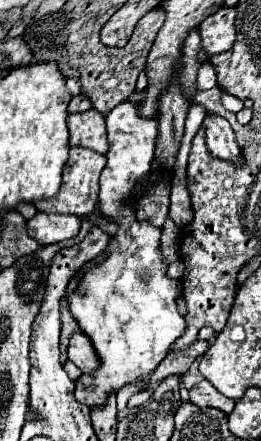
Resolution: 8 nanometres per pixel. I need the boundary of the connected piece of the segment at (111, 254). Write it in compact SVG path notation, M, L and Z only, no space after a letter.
M124 101L106 115L106 127L110 149L106 153L108 163L100 177L98 211L116 223L118 231L108 241L104 263L86 269L76 289L68 293L68 309L80 329L90 337L100 359L94 373L76 379L74 397L90 409L104 407L110 393L118 393L126 385L140 383L140 387L146 387L150 375L186 329L186 321L176 307L182 283L168 275L160 251L162 229L136 219L138 203L134 189L152 169L158 119L142 119L138 107Z

